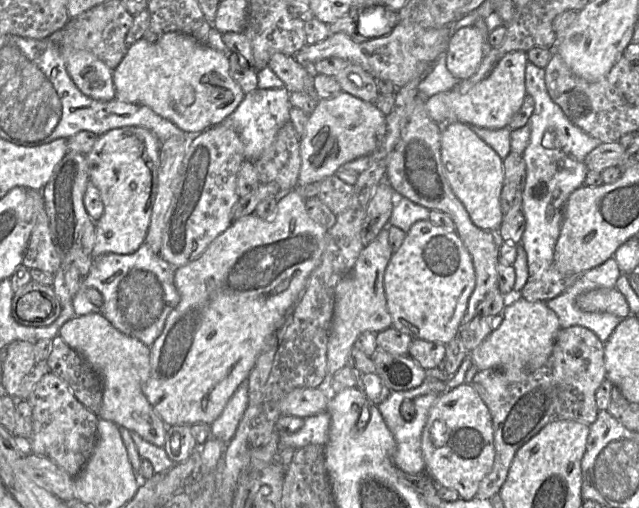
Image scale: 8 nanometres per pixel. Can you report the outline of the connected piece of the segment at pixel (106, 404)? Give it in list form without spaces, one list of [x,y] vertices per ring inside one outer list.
[[[101,313],[75,315],[61,326],[58,335],[84,358],[102,379],[103,400],[97,416],[136,432],[153,445],[164,447],[168,426],[144,394],[144,386],[151,369],[150,347],[116,329]]]

